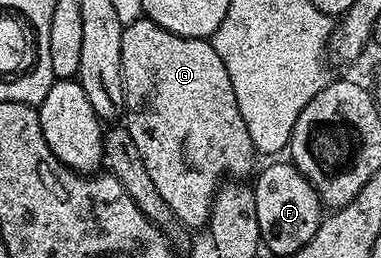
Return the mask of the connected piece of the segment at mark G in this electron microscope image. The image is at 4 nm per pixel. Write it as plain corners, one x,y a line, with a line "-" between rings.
142,17
136,19
134,23
127,23
123,26
123,41
121,42
121,76
123,77
123,93
125,94
125,113
123,116
123,126
131,133
131,141
135,141
135,146
139,149
140,156
143,157
143,165
147,165
147,173
151,177
151,182
155,189
159,189
163,201
171,205
171,213
180,223
185,224
190,229
196,227
204,228
209,222
209,210
213,204
213,194
217,191
222,182
224,171
230,171
230,176
245,177
253,167
255,152
251,145
251,137
247,137
247,127
243,125
243,117
239,113
239,105
235,101
235,89
231,89
231,77
227,77
227,69
223,61
219,61
219,53
215,53
212,42
208,38
192,39
191,37
177,36
167,29
161,28
155,21

